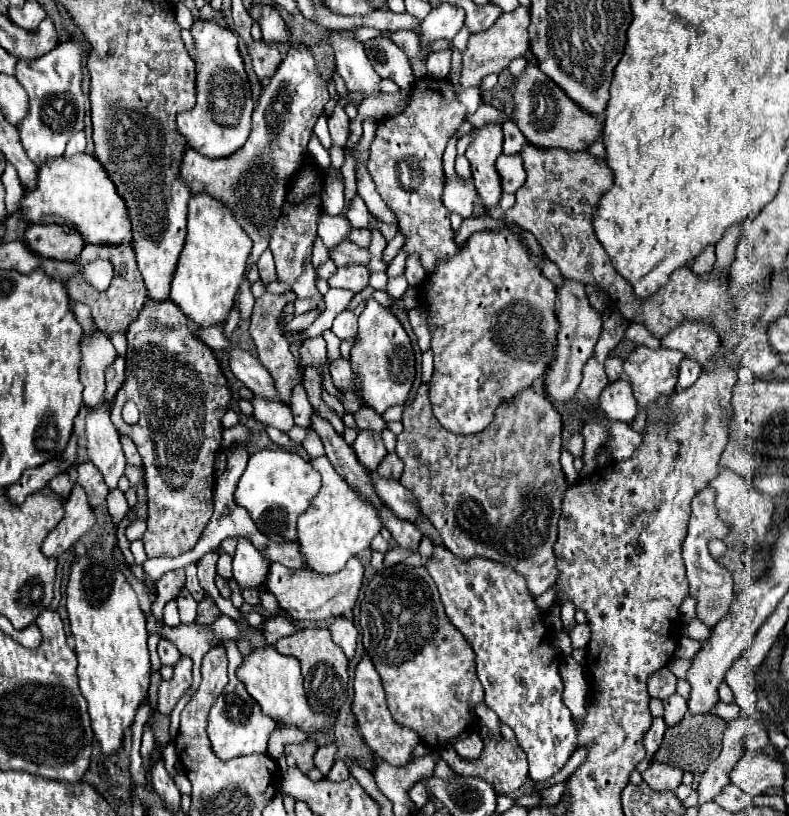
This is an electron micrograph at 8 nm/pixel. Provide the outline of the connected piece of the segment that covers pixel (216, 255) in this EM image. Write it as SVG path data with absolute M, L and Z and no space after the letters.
M208 193L192 195L188 203L186 241L178 265L174 269L170 299L198 327L224 323L236 301L238 287L244 281L248 253L250 237L236 223L230 209Z

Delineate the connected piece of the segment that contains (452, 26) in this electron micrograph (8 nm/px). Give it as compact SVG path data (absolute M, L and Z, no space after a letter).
M440 3L436 9L432 9L420 23L420 55L418 59L410 59L410 67L416 79L426 75L426 59L432 53L430 43L446 39L452 41L454 35L460 31L464 25L464 9L450 5L450 3Z

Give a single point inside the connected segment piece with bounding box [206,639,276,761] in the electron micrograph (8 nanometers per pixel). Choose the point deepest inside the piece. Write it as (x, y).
(236, 726)

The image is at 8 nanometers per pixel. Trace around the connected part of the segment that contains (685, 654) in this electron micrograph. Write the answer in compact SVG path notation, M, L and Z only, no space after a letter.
M682 637L680 641L678 641L678 647L676 647L676 657L682 657L682 659L692 659L694 657L694 653L698 653L698 649L700 649L702 645L698 643L698 641L692 641L692 639L688 639L688 637Z

